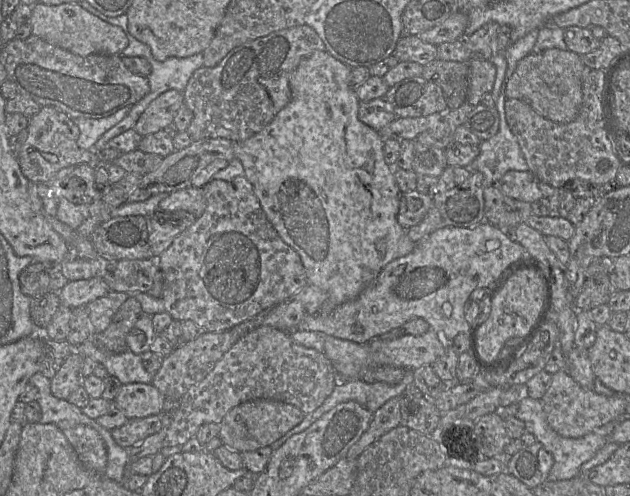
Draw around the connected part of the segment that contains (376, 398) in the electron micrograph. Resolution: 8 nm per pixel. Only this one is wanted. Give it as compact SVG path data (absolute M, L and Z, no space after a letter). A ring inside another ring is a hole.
M405 369L403 379L396 385L390 385L385 382L368 383L362 379L340 380L331 395L320 407L314 412L306 414L301 423L272 443L270 447L273 451L276 451L291 436L304 431L324 413L342 402L356 401L374 414L389 399L404 394L411 387L413 387L412 369Z

